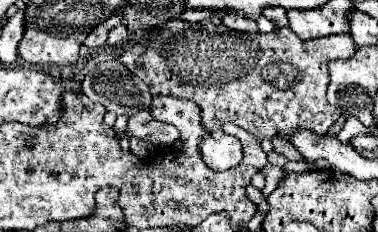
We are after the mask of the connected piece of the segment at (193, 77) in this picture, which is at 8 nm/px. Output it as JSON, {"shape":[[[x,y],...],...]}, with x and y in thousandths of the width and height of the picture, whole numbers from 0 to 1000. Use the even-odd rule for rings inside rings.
{"shape":[[[455,78],[439,95],[439,138],[418,138],[407,155],[407,190],[397,190],[397,121],[381,129],[386,190],[365,190],[365,172],[328,207],[317,233],[323,276],[354,310],[376,353],[397,379],[402,414],[471,414],[471,431],[513,431],[532,474],[532,513],[548,578],[529,621],[534,681],[561,733],[603,733],[640,690],[640,621],[630,595],[587,569],[598,526],[614,526],[661,578],[693,595],[746,595],[767,603],[767,569],[778,552],[820,552],[820,569],[862,578],[868,552],[899,509],[905,483],[873,457],[862,431],[862,371],[873,353],[862,276],[894,250],[926,250],[942,224],[926,147],[889,147],[831,172],[794,172],[767,121],[741,121],[714,147],[640,147],[598,121],[587,95],[556,86],[556,121],[540,103],[492,103],[492,86]]]}

